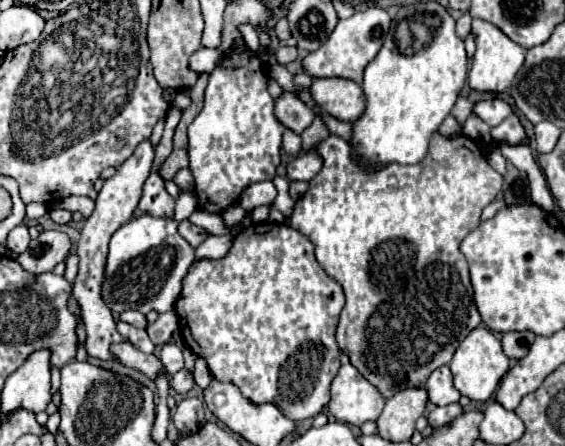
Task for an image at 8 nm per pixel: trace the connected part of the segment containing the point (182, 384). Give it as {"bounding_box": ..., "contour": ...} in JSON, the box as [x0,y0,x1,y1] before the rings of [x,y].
{"bounding_box":[171,369,195,393],"contour":[[[181,369],[181,371],[175,373],[173,379],[171,379],[171,387],[173,387],[177,393],[187,393],[193,385],[195,385],[193,375],[191,375],[187,369]]]}

